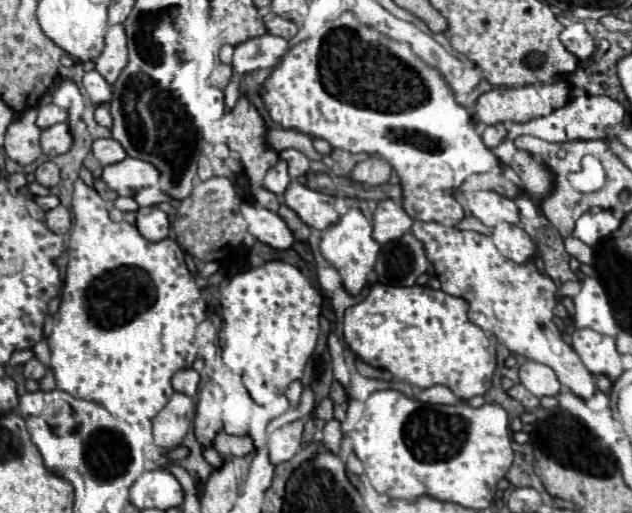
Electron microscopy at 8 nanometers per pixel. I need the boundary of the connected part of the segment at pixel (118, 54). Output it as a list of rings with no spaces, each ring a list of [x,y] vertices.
[[[115,24],[109,28],[109,34],[105,38],[105,50],[95,60],[95,66],[109,84],[113,84],[121,70],[127,66],[127,36],[123,24]]]

